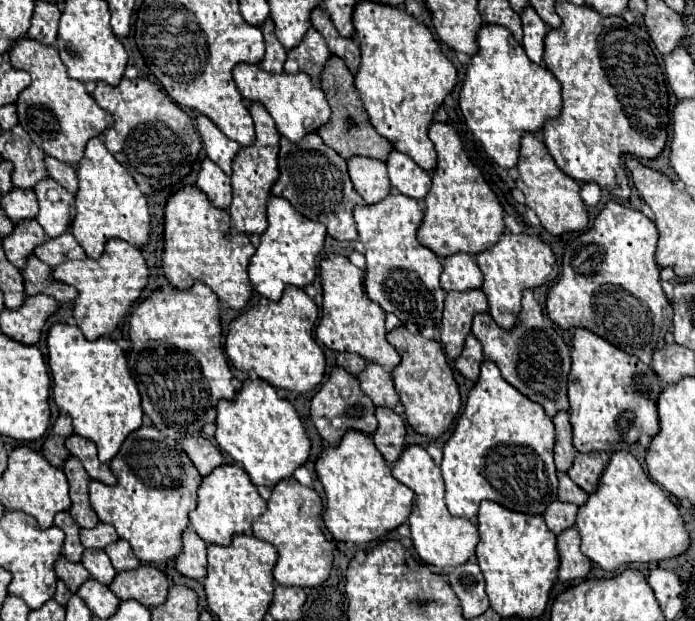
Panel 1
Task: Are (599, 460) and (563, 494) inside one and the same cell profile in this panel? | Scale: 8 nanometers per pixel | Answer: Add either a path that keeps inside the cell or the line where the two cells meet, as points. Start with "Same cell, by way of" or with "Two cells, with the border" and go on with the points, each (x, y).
Two cells, with the border (567, 472), (568, 477), (589, 494)

